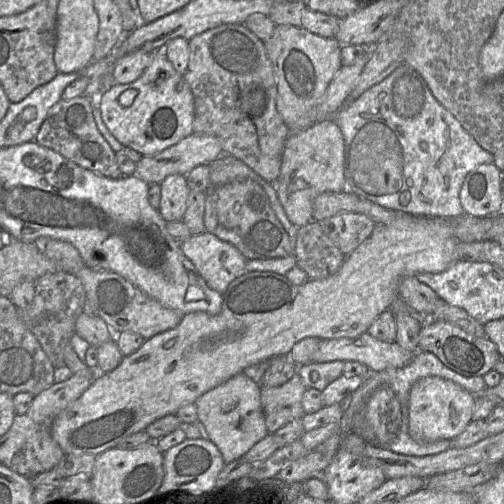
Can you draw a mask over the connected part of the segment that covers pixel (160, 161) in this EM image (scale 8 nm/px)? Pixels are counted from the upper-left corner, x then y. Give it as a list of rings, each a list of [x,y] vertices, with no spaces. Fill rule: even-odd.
[[[192,133],[157,154],[143,156],[133,175],[149,185],[161,183],[170,174],[187,175],[196,166],[208,164],[223,154],[217,137]]]

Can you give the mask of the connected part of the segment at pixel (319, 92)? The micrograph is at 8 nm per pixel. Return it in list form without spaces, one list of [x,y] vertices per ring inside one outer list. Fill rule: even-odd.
[[[276,25],[272,35],[264,40],[264,45],[277,82],[276,108],[290,130],[317,103],[342,68],[342,45],[335,38],[322,37],[293,25]]]

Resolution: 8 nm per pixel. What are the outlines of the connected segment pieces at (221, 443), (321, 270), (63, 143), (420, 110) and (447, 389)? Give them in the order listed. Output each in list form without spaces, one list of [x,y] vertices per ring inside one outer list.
[[[240,373],[195,401],[198,421],[204,428],[205,436],[216,445],[225,464],[241,458],[268,434],[260,394],[260,384]]]
[[[311,221],[299,227],[294,256],[296,266],[302,269],[310,280],[321,280],[335,274],[341,267],[346,256],[329,238],[319,221]]]
[[[80,95],[70,100],[60,99],[48,112],[35,141],[50,148],[77,165],[111,179],[123,176],[114,150],[99,132],[93,117],[93,100]]]
[[[405,63],[356,100],[344,104],[333,118],[345,141],[346,190],[394,211],[433,218],[460,216],[464,213],[460,190],[465,177],[479,165],[494,162],[493,156],[436,100],[423,77]]]
[[[428,376],[416,381],[409,394],[409,435],[421,443],[452,440],[460,435],[472,421],[476,395],[458,384],[438,376]]]

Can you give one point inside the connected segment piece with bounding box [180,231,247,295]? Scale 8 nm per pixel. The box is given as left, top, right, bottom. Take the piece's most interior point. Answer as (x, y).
(218, 262)

